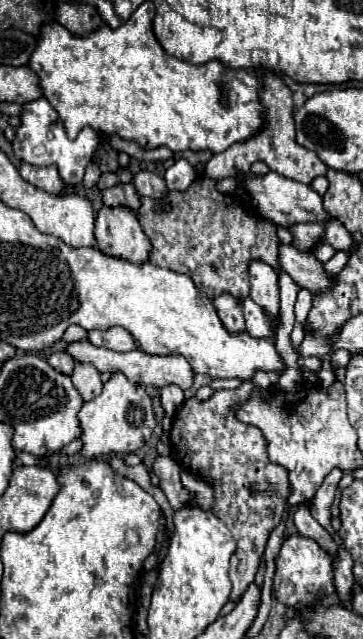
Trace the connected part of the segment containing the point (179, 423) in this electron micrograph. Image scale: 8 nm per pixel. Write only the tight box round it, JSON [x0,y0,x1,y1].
[169,381,291,601]

